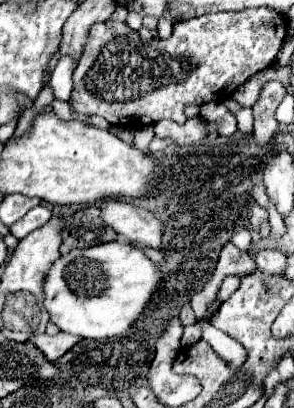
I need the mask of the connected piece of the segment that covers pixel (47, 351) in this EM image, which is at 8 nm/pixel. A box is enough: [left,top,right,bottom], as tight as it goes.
[29,332,81,362]

